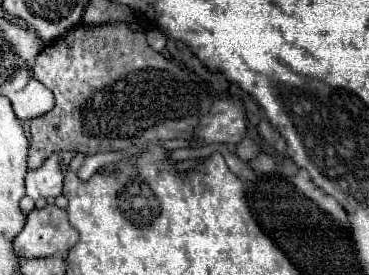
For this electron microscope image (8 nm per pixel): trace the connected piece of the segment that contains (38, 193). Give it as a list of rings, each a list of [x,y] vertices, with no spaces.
[[[53,153],[39,169],[29,171],[25,175],[25,189],[31,199],[49,199],[59,197],[63,189],[63,171],[61,163],[69,163],[73,159],[73,153]]]

